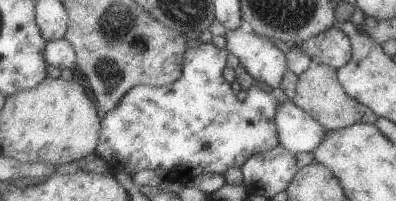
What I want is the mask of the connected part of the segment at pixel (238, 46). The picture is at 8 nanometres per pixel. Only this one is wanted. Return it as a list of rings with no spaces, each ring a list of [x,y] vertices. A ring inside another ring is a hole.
[[[241,29],[226,30],[226,50],[240,61],[240,66],[264,87],[273,90],[283,81],[288,70],[287,58],[274,42]]]

